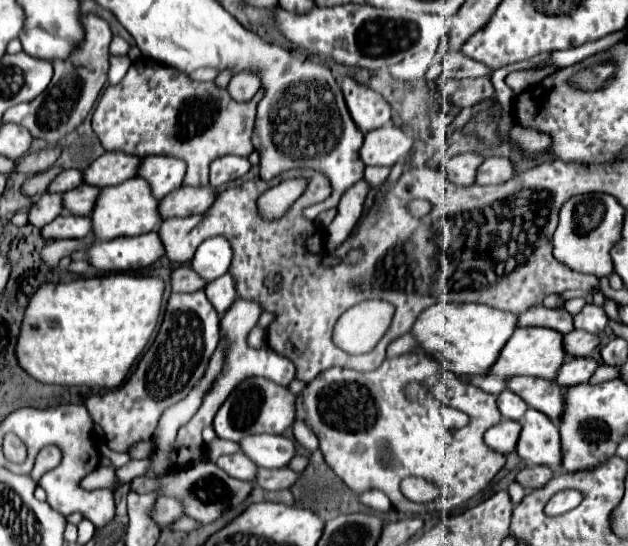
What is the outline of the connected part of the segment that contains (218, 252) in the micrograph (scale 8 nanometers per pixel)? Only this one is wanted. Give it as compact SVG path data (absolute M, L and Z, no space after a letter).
M214 236L202 242L192 258L192 268L206 280L212 282L228 272L232 264L232 246L224 236Z

